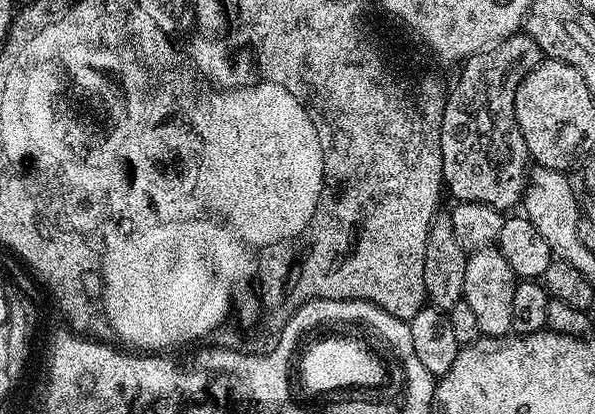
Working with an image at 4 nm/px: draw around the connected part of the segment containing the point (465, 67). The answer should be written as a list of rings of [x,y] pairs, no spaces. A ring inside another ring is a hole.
[[[519,32],[463,61],[458,80],[447,93],[441,120],[442,178],[445,189],[449,195],[451,192],[455,201],[484,203],[503,212],[521,203],[528,181],[530,157],[527,142],[523,134],[518,132],[515,120],[515,96],[524,76],[534,71],[543,60],[539,46],[528,34]]]

